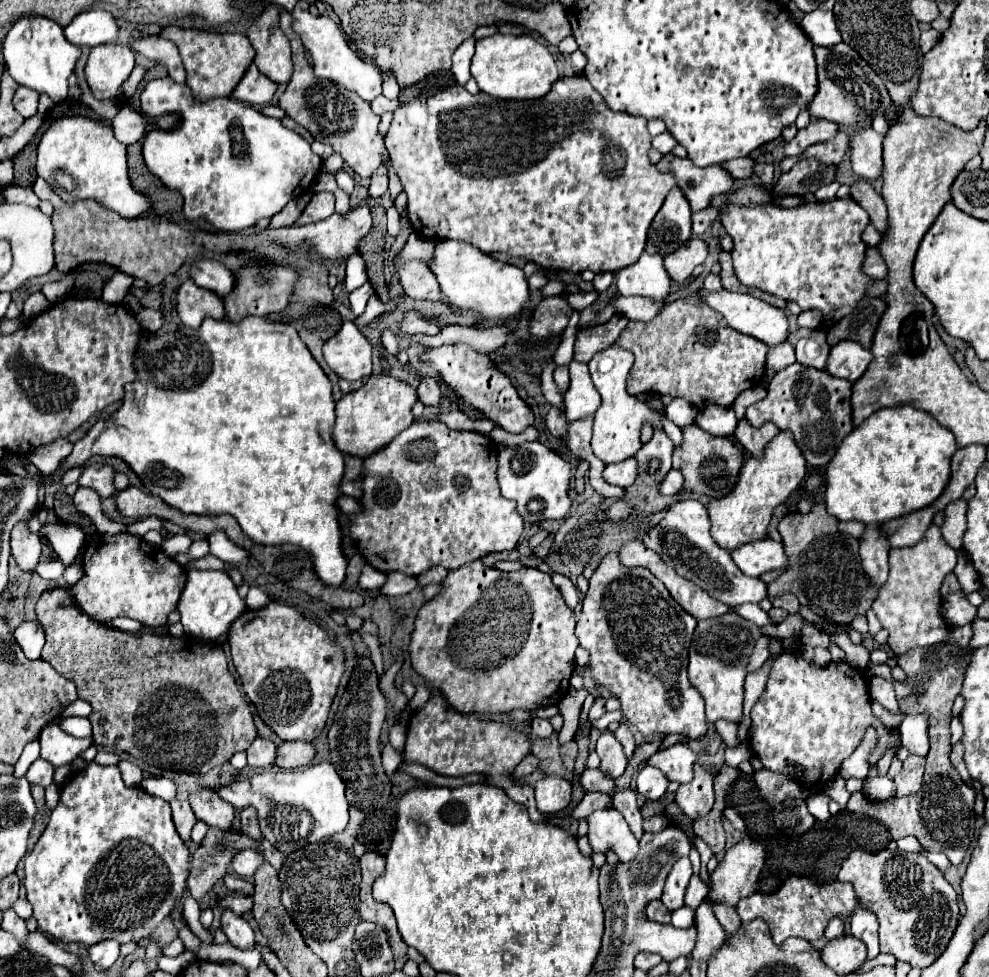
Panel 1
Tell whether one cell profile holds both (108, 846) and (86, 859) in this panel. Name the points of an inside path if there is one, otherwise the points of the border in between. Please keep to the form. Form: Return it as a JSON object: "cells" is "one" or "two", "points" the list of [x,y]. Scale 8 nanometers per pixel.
{"cells":"one","points":[[97,851]]}

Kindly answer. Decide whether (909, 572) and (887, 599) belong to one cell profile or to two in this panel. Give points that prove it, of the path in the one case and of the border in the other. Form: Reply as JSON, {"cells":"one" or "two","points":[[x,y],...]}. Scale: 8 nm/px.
{"cells":"one","points":[[907,589]]}

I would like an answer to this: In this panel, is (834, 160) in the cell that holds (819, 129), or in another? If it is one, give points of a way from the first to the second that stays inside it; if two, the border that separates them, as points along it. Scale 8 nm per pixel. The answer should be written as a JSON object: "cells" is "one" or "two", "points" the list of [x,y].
{"cells":"two","points":[[799,157],[804,150],[807,150],[814,144],[828,143],[828,140],[835,139],[841,129]]}

